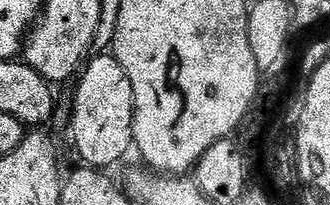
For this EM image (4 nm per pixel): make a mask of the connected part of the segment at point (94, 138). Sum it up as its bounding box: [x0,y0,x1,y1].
[71,54,135,170]

